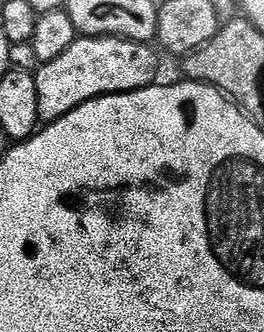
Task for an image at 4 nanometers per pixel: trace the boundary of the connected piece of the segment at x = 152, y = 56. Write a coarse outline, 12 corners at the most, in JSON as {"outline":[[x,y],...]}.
{"outline":[[77,36],[35,70],[41,122],[153,84],[157,50]]}

